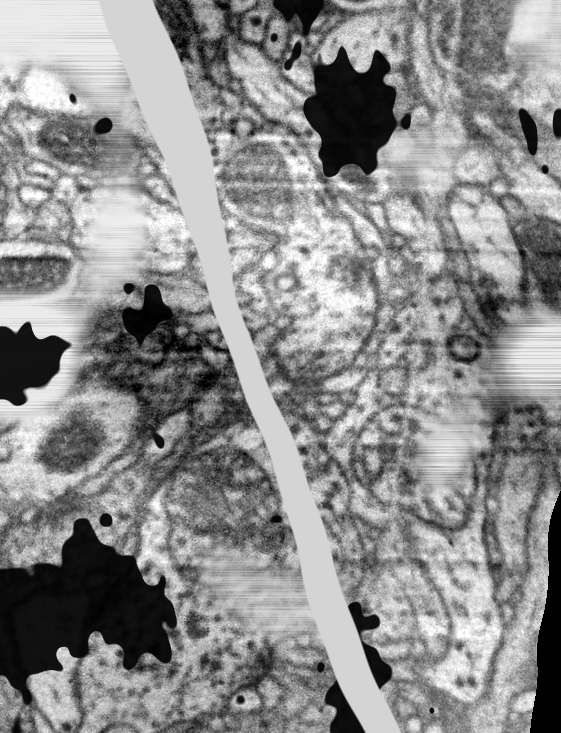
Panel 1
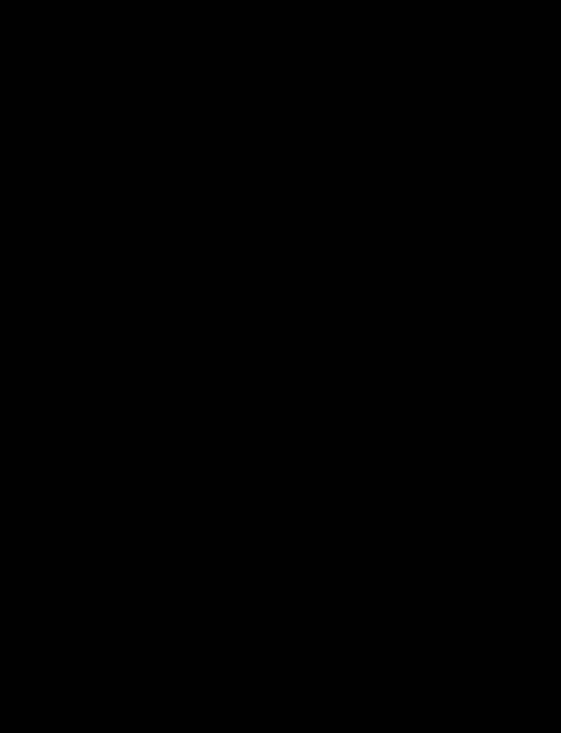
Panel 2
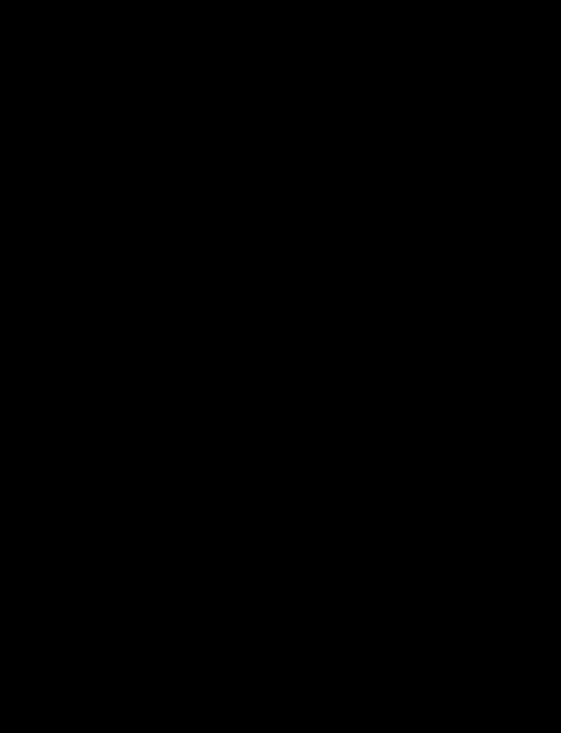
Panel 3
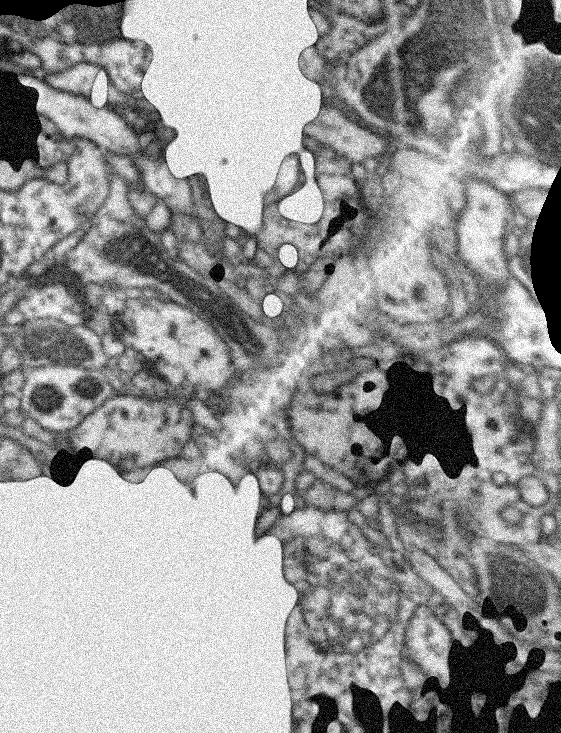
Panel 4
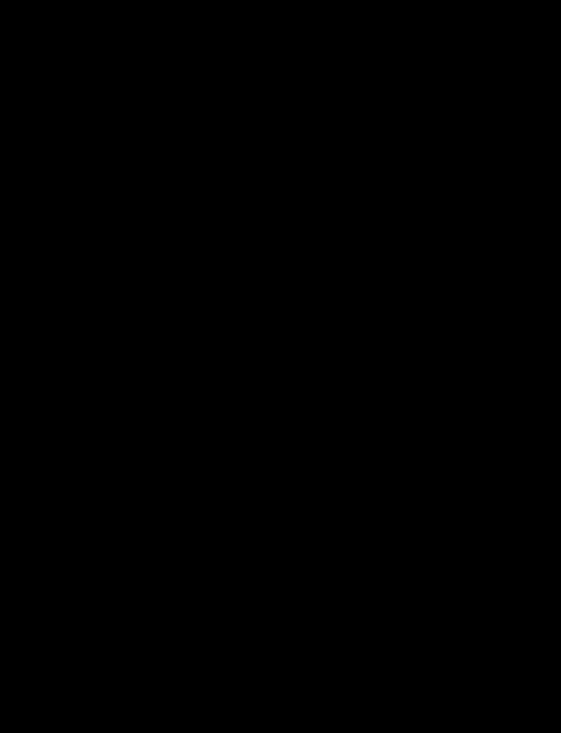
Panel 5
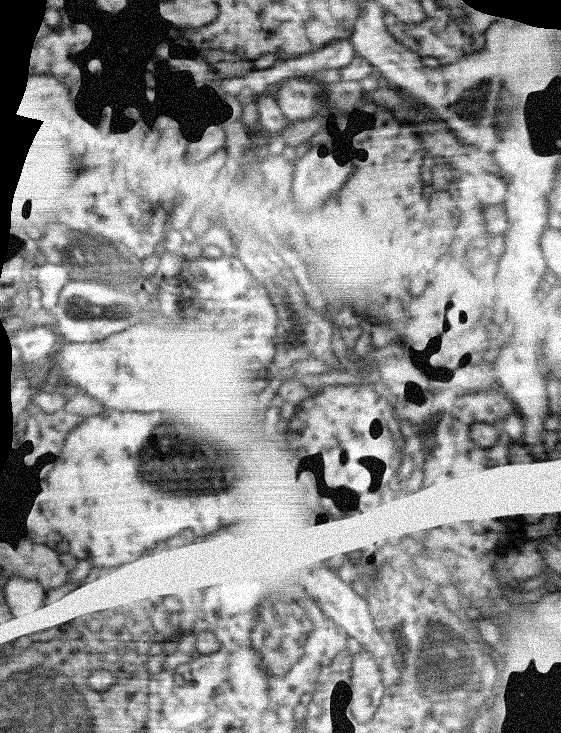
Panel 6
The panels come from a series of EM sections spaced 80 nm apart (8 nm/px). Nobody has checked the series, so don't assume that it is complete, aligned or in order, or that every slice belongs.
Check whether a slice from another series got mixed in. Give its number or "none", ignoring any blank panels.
none

